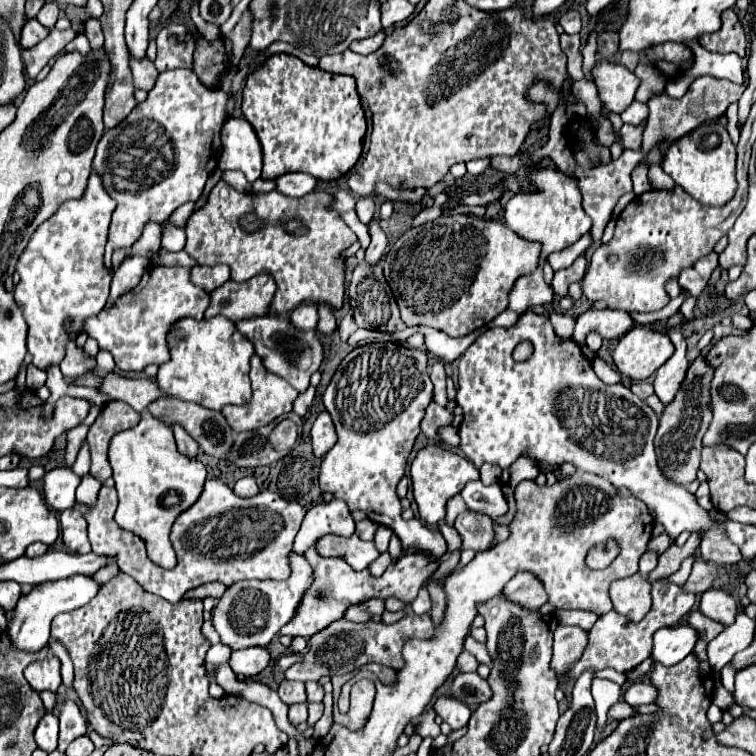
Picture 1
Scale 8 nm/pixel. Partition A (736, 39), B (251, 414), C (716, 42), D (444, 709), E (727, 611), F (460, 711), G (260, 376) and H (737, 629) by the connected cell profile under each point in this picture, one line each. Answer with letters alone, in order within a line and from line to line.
A C
B G
D F
E
H

